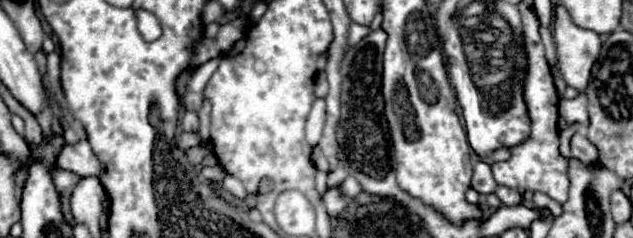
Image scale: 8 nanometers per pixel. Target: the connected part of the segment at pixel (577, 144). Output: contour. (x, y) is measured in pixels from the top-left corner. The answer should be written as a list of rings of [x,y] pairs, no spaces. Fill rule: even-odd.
[[[582,133],[572,135],[570,149],[572,149],[572,157],[576,157],[576,159],[580,159],[584,163],[592,163],[592,161],[598,163],[598,151],[594,149],[594,145]]]

